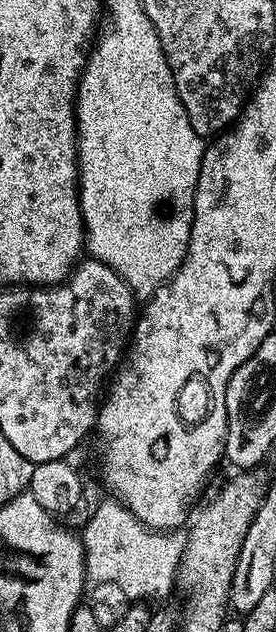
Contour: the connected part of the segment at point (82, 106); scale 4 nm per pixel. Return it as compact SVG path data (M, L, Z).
M105 16L95 40L95 47L90 51L85 62L85 70L81 81L77 83L77 171L79 173L79 195L81 198L81 217L85 223L85 248L92 259L103 262L115 274L127 282L134 297L148 298L161 285L166 284L179 270L185 261L187 246L191 238L193 225L193 203L195 190L199 182L199 170L203 162L206 141L191 126L191 118L175 90L175 78L171 74L171 66L167 66L167 58L163 54L163 46L159 46L159 34L155 34L155 26L151 26L151 18L144 16Z

